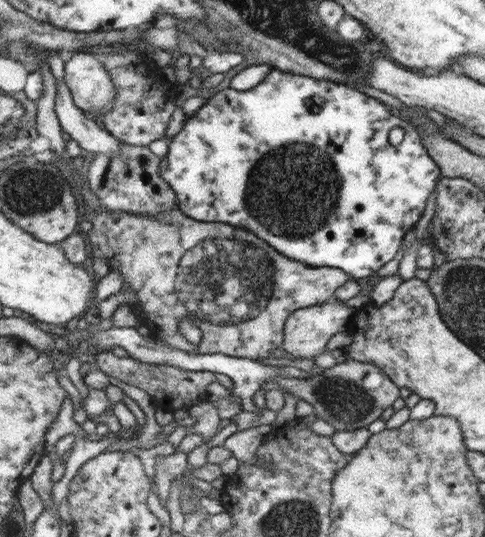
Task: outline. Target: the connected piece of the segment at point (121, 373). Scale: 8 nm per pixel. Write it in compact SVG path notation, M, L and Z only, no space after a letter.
M110 351L100 352L95 356L95 361L107 376L115 377L119 381L134 385L149 396L165 399L169 402L169 405L185 404L189 400L199 397L199 393L202 390L213 391L216 386L214 372L187 371L165 364L146 364L130 356L126 358L117 357Z

